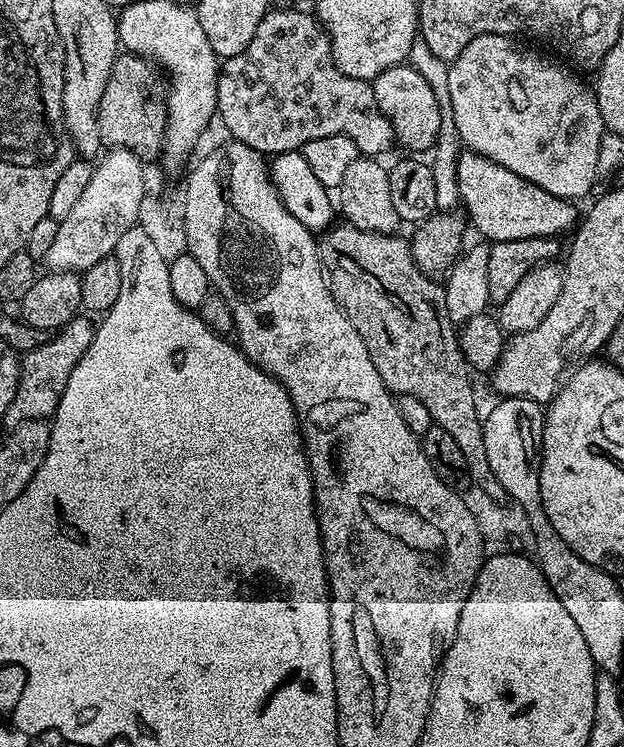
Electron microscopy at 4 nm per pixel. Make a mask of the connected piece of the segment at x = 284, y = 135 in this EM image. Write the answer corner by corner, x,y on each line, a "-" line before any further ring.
288,8
285,12
270,10
264,15
262,22
258,22
258,30
254,30
254,38
250,38
250,46
246,46
246,50
242,50
242,54
234,54
227,57
219,65
216,77
216,110
222,121
225,122
233,141
250,146
254,151
261,154
299,152
304,149
306,142
314,142
314,138
345,136
356,143
356,151
361,157
380,158
383,157
383,152
388,147
393,147
394,144
392,124
382,114
382,110
378,110
378,98
374,98
374,90
371,83
358,78
350,78
346,74
342,74
342,70
338,70
338,66
332,57
332,47
328,41
328,34
321,29
319,20
316,19
311,11
295,12
294,9

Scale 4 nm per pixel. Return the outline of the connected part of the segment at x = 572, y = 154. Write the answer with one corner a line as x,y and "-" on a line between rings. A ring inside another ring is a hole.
486,34
474,38
462,50
462,54
458,54
456,60
451,61
448,66
448,85
450,86
450,106
454,110
454,126
460,135
461,145
469,152
475,152
477,156
485,156
490,162
494,162
498,166
506,166
506,170
510,170
514,174
518,174
518,178
526,178
530,182
534,182
534,186
542,186
542,190
546,190
550,194
554,194
563,200
579,201
579,196
584,196
592,188
592,183
598,180
598,142
602,142
605,134
604,119
598,110
598,102
596,101
595,91
591,87
588,88
571,72
571,67
565,66
563,63
557,62
555,59
547,60
540,52
531,52
528,48
519,48
517,41
510,36
496,36
494,34

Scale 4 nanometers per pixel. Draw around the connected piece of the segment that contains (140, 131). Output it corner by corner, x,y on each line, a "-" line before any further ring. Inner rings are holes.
117,55
114,70
106,81
106,91
98,106
98,130
101,141
109,149
128,148
141,161
149,162
164,150
164,135
168,125
168,101
157,65
143,56

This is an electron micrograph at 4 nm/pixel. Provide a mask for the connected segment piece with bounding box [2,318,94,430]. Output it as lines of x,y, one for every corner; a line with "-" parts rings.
77,318
65,324
42,346
23,353
20,361
20,381
16,387
14,402
10,402
10,406
2,413
5,429
16,428
24,420
42,420
55,416
62,390
66,390
66,382
74,366
78,366
82,354
86,354
92,344
93,331
93,321

